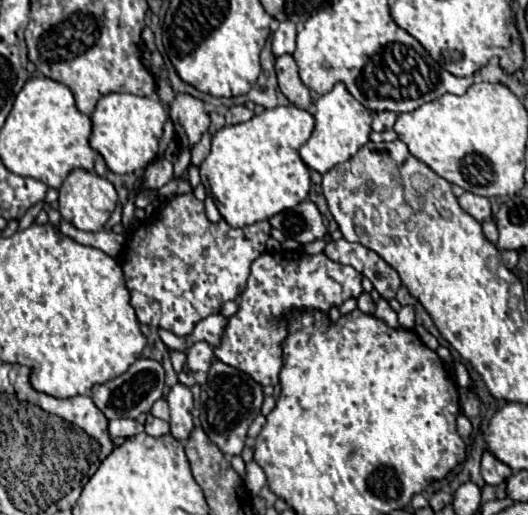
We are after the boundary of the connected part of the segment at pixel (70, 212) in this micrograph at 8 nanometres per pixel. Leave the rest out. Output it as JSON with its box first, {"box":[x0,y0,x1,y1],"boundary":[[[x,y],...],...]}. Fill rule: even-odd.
{"box":[60,170,118,232],"boundary":[[[72,170],[64,184],[60,186],[60,214],[64,220],[68,220],[70,224],[74,224],[78,230],[86,230],[86,232],[96,232],[100,230],[106,220],[110,218],[110,214],[114,212],[116,204],[118,204],[118,194],[112,186],[112,182],[108,182],[106,178],[94,174],[94,172],[88,172],[88,170]]]}

